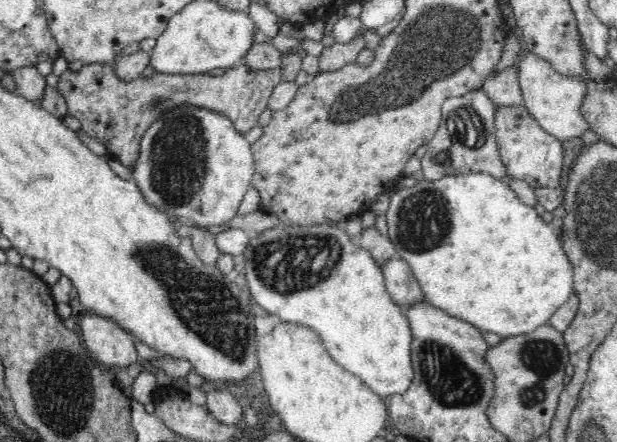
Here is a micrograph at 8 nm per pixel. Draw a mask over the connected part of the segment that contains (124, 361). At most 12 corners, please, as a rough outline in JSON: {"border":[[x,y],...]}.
{"border":[[89,312],[81,326],[86,351],[98,366],[141,361],[133,335]]}

